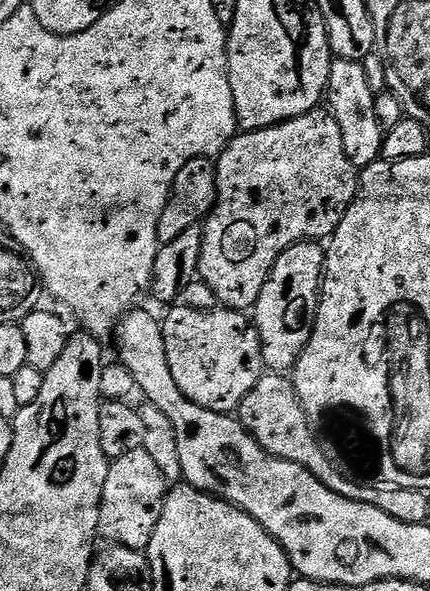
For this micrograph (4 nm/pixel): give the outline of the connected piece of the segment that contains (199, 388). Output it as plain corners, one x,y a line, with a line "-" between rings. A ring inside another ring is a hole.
176,303
169,309
172,310
168,314
163,314
162,324
166,339
166,363
170,363
170,375
174,375
174,383
178,383
182,395
198,403
198,407
229,415
235,414
242,399
246,399
246,395
254,391
258,379
266,372
262,359
262,343
253,318
247,312
223,307
210,311
194,311
190,307

